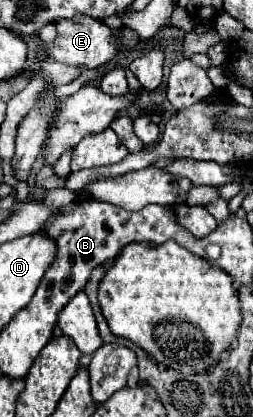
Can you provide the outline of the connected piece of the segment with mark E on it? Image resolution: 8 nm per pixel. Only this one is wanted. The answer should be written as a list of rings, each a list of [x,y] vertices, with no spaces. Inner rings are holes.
[[[79,16],[73,20],[55,20],[57,38],[49,44],[49,54],[55,62],[67,66],[79,66],[83,70],[99,68],[111,58],[115,58],[115,44],[111,44],[111,28],[107,28],[101,20]]]

